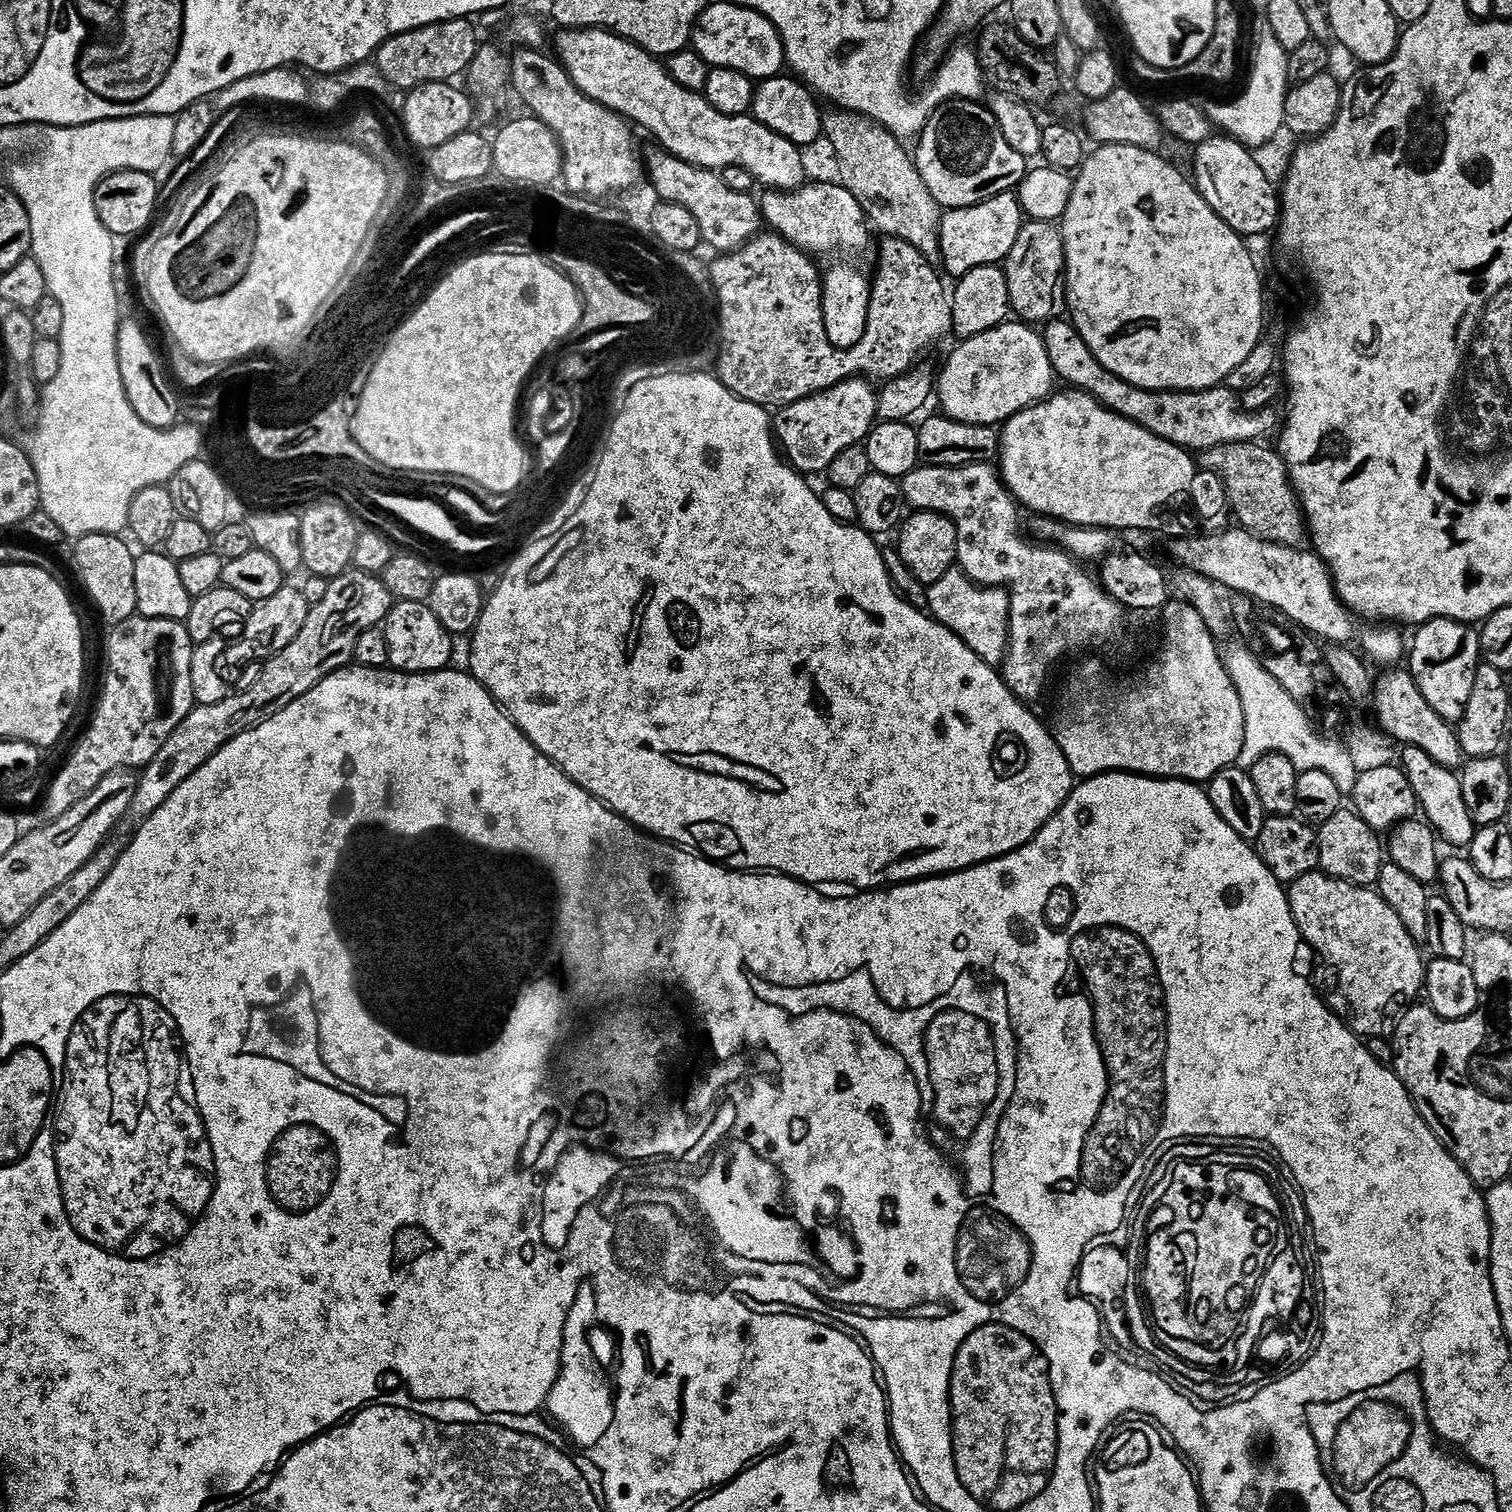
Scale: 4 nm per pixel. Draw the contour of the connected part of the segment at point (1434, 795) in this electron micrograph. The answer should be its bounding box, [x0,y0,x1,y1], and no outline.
[1402,747,1477,849]

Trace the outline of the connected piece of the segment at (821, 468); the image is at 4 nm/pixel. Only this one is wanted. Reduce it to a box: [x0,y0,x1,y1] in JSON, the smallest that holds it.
[774,378,877,474]

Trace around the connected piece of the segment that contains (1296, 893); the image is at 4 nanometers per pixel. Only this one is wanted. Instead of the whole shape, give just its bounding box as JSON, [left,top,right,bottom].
[1287,870,1426,1038]

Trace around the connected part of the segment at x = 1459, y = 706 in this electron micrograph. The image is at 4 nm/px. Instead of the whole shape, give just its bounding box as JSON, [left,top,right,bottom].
[1410,620,1482,726]

